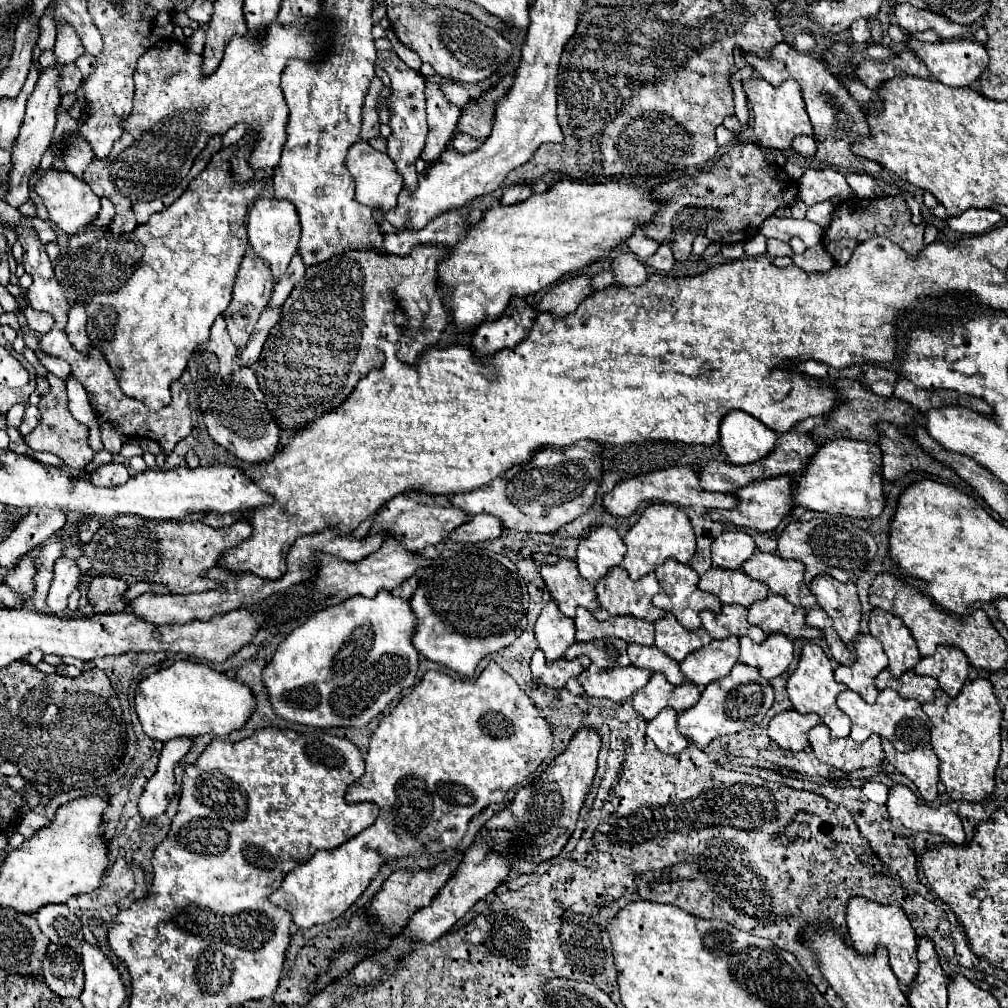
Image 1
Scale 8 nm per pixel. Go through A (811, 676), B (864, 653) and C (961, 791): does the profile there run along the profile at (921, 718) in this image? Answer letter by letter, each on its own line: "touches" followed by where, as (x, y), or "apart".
A: touches (843, 711)
B: touches (862, 697)
C: touches (929, 724)

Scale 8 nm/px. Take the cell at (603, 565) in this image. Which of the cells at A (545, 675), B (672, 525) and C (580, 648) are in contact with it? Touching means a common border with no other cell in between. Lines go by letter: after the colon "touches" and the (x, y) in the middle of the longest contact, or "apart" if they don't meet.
A: apart
B: touches (625, 551)
C: apart

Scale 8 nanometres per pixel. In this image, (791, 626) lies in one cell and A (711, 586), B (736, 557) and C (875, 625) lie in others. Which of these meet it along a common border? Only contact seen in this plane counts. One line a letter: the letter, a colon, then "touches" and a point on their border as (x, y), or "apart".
A: touches (759, 601)
B: apart
C: apart

